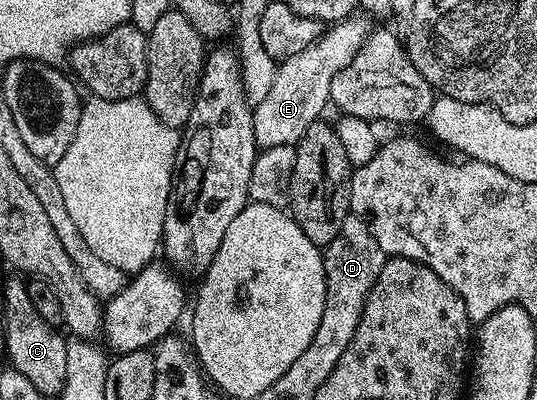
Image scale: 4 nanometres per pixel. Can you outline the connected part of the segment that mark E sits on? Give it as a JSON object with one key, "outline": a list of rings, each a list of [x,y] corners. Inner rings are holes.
{"outline":[[[351,16],[335,22],[311,46],[296,56],[285,59],[272,80],[268,96],[257,99],[254,112],[254,143],[261,149],[277,146],[294,146],[308,132],[308,124],[323,117],[322,109],[330,102],[332,80],[340,68],[352,64],[352,56],[360,52],[364,40],[370,34],[372,22],[366,16]]]}

